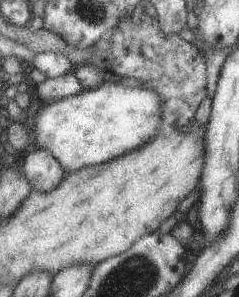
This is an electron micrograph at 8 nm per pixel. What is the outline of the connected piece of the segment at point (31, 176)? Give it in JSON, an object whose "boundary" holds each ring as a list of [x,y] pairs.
{"boundary":[[[41,148],[35,149],[25,156],[22,173],[29,181],[32,191],[43,192],[55,188],[65,174],[57,159]]]}

